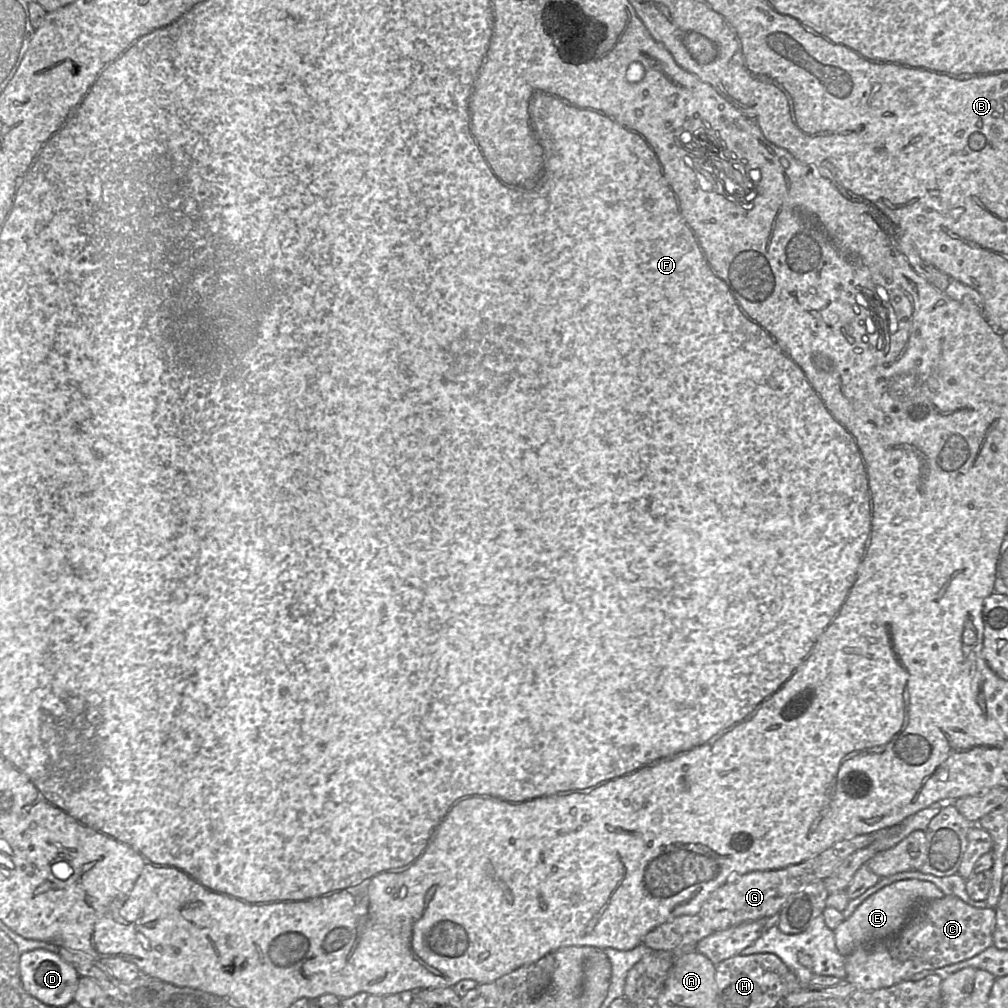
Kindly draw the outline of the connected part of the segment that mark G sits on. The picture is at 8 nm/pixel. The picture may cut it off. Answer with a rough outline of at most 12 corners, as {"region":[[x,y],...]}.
{"region":[[873,835],[842,840],[778,870],[730,878],[695,915],[648,932],[670,951],[730,927],[778,915]]}

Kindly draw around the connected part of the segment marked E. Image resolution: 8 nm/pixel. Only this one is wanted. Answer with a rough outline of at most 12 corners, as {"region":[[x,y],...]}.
{"region":[[918,879],[884,886],[833,930],[846,957],[892,938],[919,904],[943,896]]}

